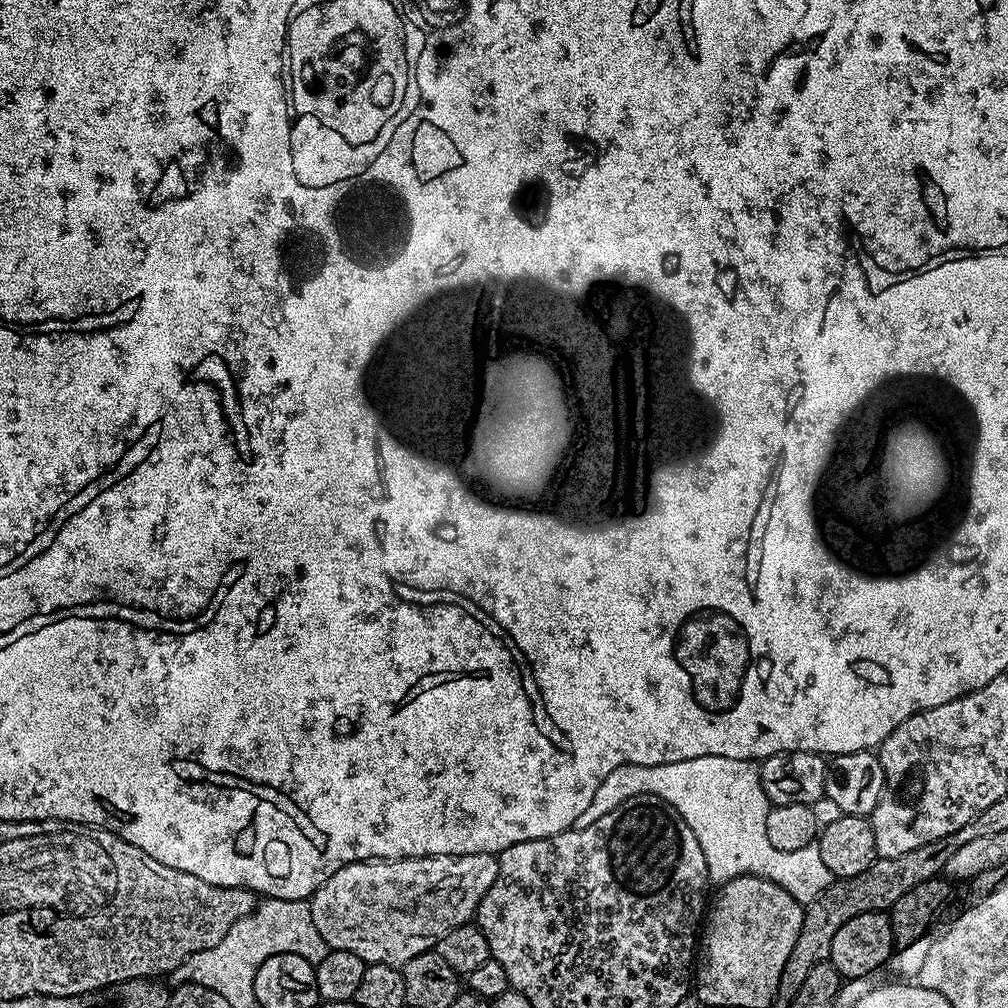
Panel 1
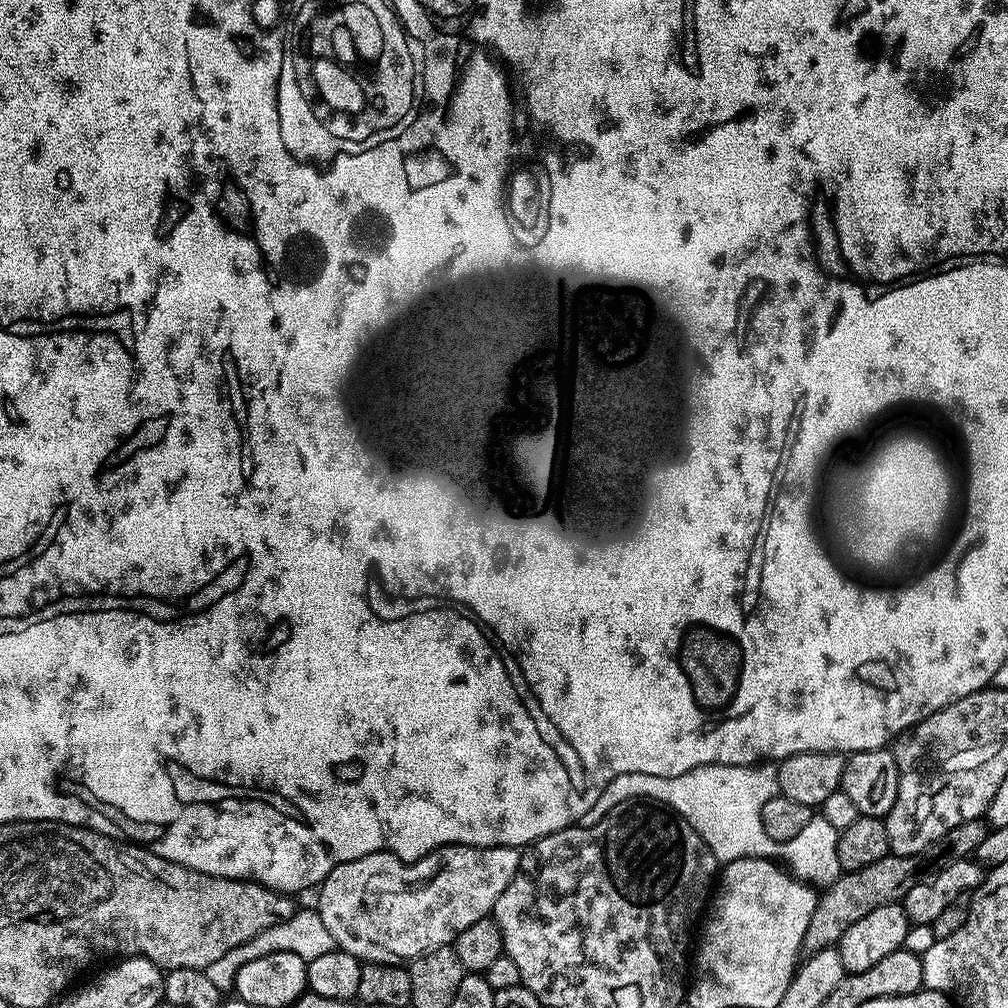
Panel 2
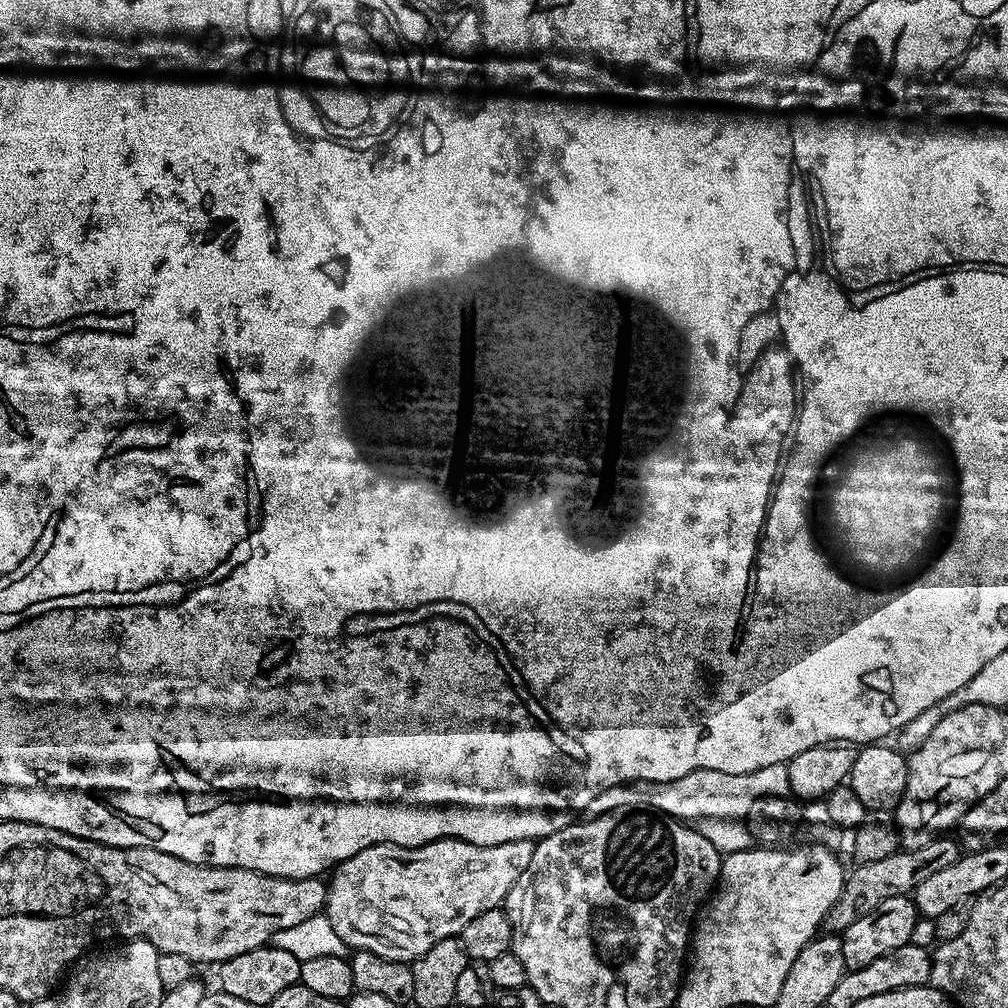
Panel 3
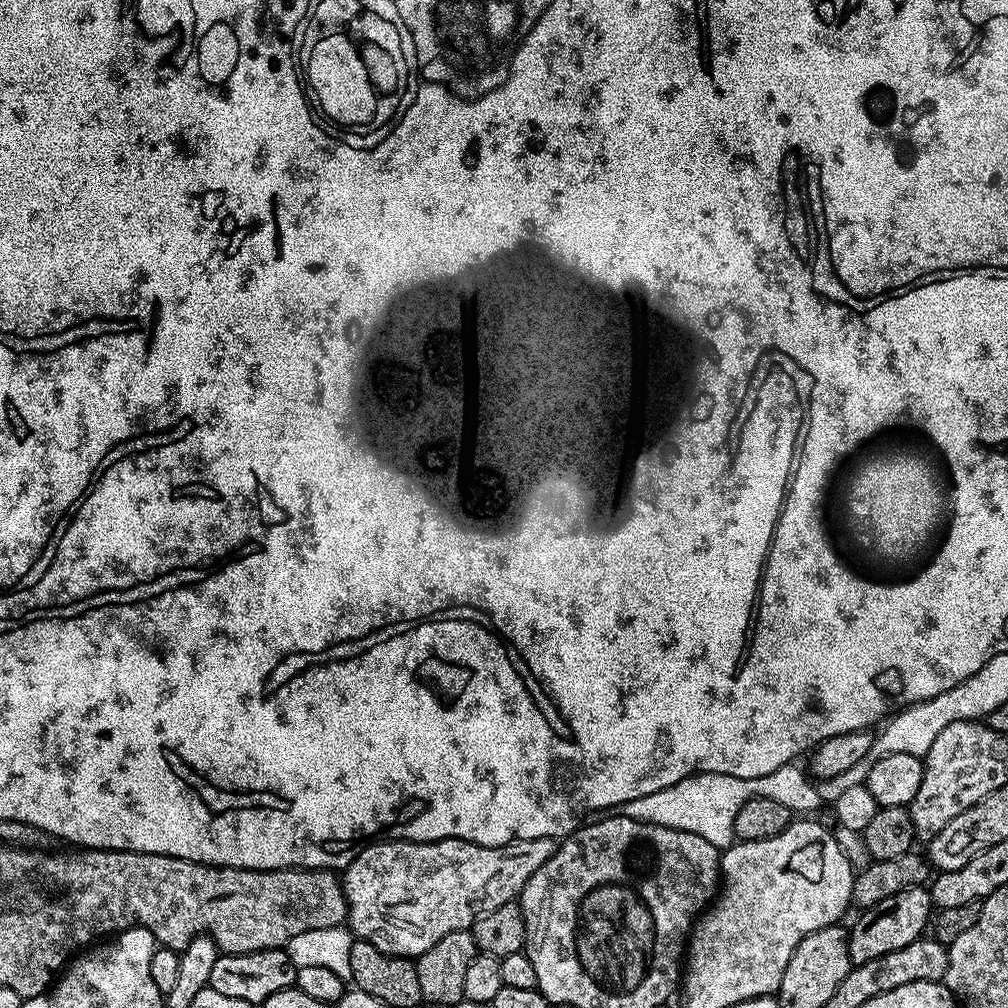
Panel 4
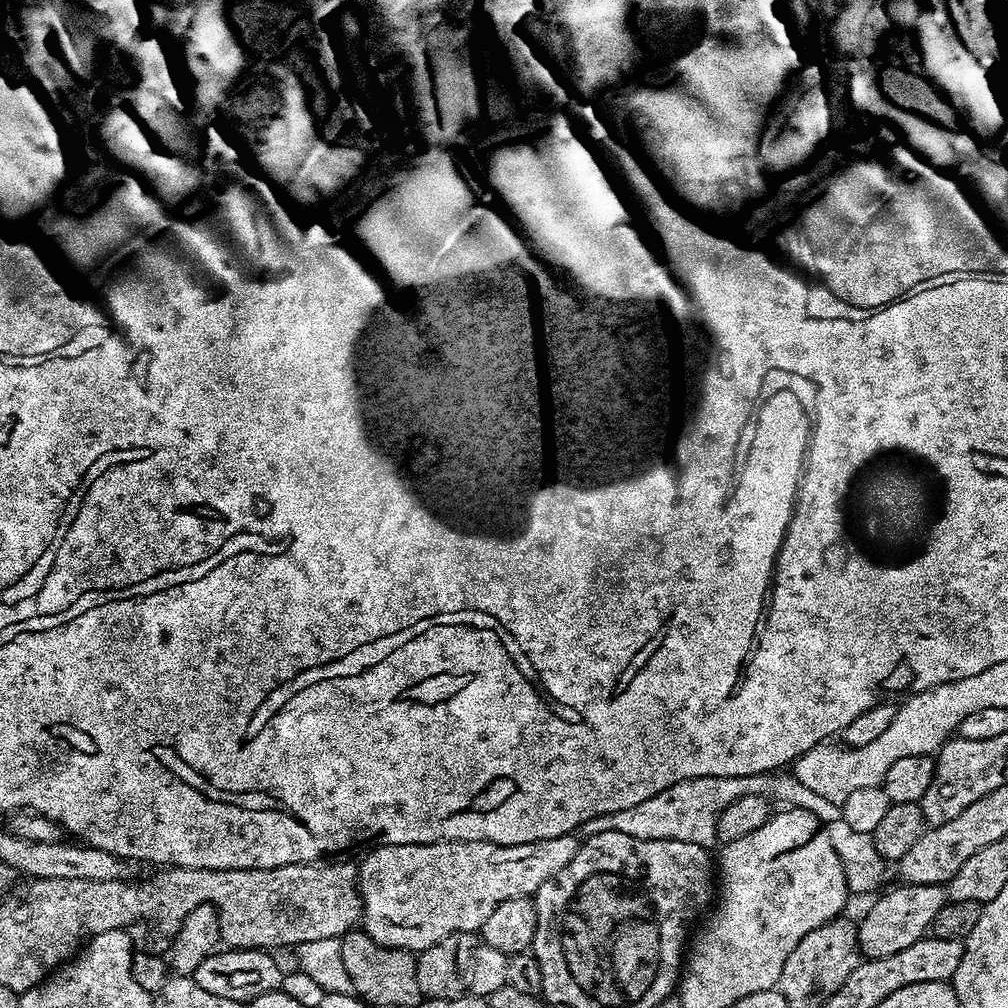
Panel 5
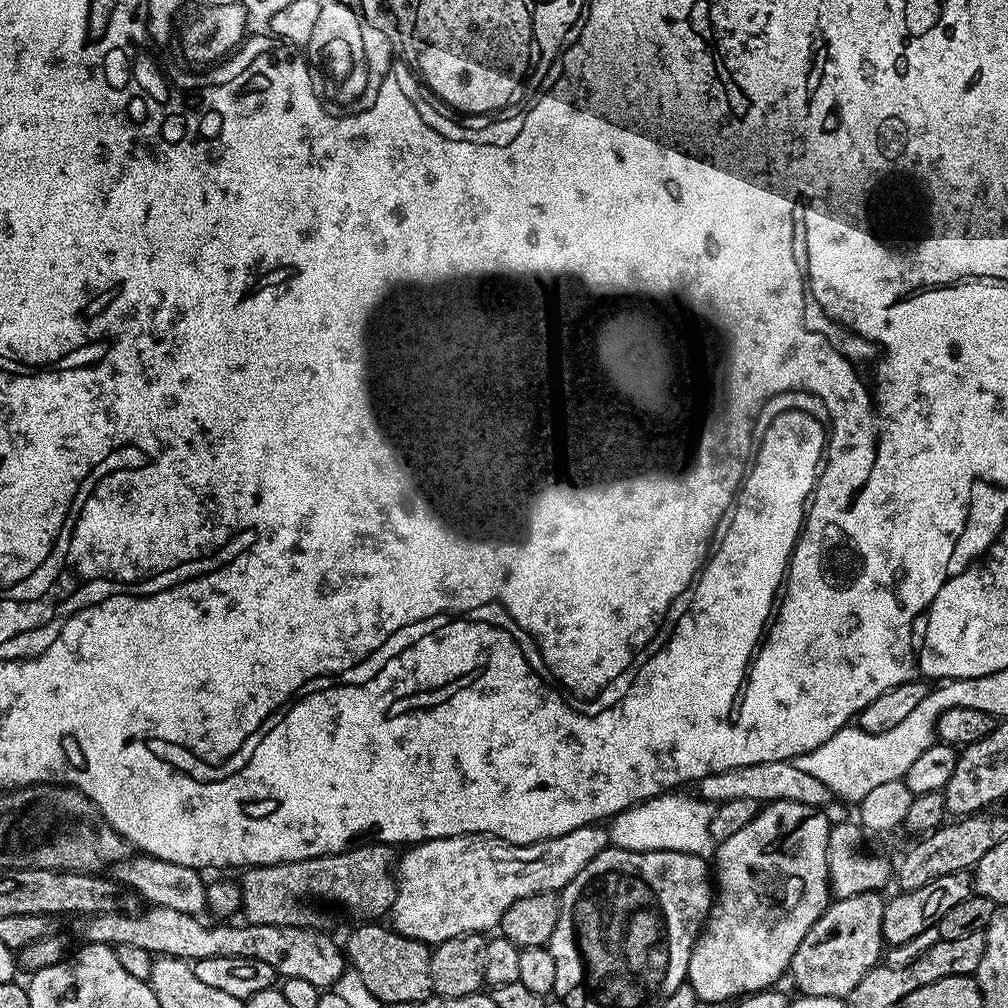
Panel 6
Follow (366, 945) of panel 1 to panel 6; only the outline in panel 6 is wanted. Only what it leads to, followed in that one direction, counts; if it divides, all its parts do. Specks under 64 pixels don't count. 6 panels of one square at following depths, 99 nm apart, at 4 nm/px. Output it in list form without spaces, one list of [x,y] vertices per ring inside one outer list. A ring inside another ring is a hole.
[[[589,826],[579,828],[578,830],[570,830],[566,834],[555,836],[549,840],[536,840],[533,844],[508,844],[504,840],[497,840],[494,836],[473,834],[471,836],[443,836],[437,840],[426,840],[419,844],[411,845],[411,847],[405,851],[408,853],[406,853],[401,860],[399,857],[398,860],[398,887],[396,889],[396,897],[392,900],[390,909],[390,917],[392,916],[392,921],[390,921],[391,927],[404,936],[420,940],[429,946],[441,944],[455,936],[467,936],[469,932],[487,933],[487,928],[495,929],[497,925],[499,925],[500,919],[504,916],[504,912],[514,902],[518,902],[527,896],[538,896],[541,892],[555,893],[557,890],[565,888],[601,850],[609,847],[609,844],[608,833],[603,827]]]

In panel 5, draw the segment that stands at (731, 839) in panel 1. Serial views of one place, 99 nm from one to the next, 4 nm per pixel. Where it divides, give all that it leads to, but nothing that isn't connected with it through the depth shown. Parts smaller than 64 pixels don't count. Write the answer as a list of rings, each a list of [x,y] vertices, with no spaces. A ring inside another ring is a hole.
[[[792,766],[770,770],[757,776],[695,776],[686,782],[678,782],[678,786],[670,786],[670,790],[662,790],[662,794],[654,794],[654,798],[646,802],[638,802],[622,809],[618,816],[624,824],[643,832],[657,832],[660,836],[693,836],[707,844],[720,846],[726,840],[726,814],[730,814],[730,810],[734,810],[734,806],[742,802],[742,798],[751,796],[769,796],[779,800],[781,805],[818,814],[818,818],[825,822],[841,819],[841,805],[830,802],[830,798],[825,798],[824,795],[817,794],[811,786],[806,786],[799,771]]]

